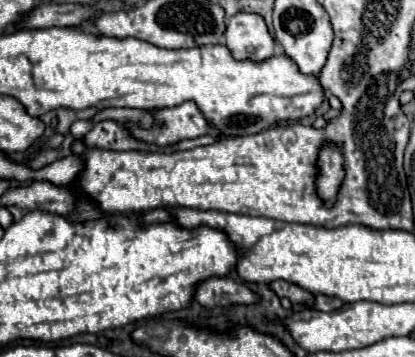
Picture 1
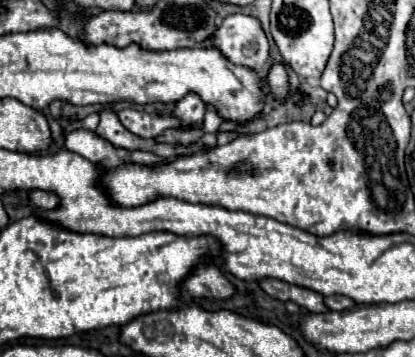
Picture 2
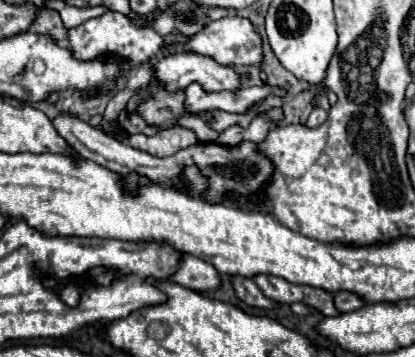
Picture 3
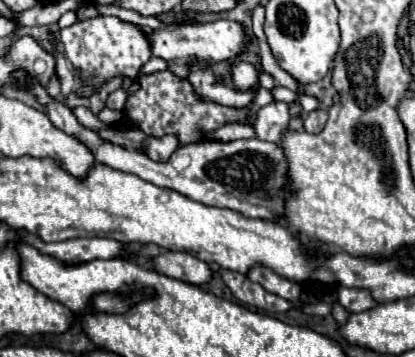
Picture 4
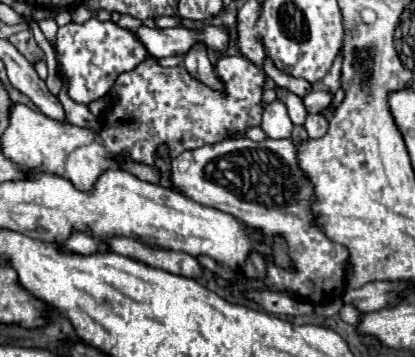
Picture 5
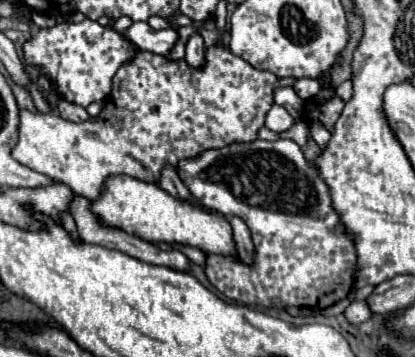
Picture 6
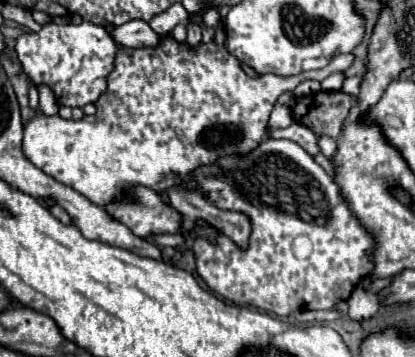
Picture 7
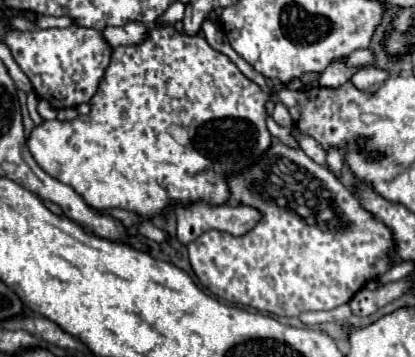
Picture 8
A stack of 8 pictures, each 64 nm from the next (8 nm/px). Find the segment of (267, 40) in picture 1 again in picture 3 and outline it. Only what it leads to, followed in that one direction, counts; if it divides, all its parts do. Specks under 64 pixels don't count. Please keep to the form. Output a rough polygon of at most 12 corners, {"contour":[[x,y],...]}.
{"contour":[[228,16],[192,36],[188,50],[220,64],[260,66],[262,36]]}

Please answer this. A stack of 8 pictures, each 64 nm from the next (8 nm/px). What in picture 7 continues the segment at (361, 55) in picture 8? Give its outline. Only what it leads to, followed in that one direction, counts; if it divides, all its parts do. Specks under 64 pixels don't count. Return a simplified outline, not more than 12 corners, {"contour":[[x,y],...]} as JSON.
{"contour":[[222,22],[196,52],[120,48],[96,114],[36,114],[22,152],[104,206],[266,140],[280,94]]}

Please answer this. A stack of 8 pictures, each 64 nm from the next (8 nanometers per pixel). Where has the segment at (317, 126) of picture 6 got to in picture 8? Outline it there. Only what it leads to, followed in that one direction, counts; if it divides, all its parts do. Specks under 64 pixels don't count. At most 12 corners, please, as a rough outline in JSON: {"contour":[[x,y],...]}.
{"contour":[[338,148],[326,150],[330,170],[338,174],[344,166],[344,156]]}

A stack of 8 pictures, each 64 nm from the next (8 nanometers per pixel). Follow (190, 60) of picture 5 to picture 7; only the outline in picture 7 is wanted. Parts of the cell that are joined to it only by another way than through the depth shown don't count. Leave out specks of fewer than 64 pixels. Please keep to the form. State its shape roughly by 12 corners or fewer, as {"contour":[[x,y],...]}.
{"contour":[[188,24],[188,46],[202,42],[200,24]]}

